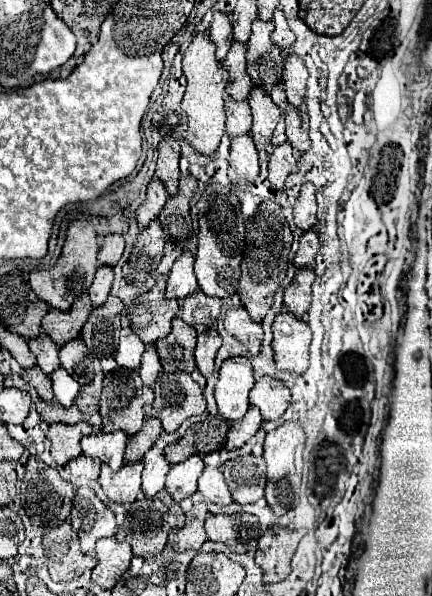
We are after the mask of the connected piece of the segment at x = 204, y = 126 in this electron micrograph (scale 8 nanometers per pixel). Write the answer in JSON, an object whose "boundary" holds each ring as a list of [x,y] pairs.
{"boundary":[[[198,35],[190,47],[188,47],[188,59],[182,63],[184,77],[188,81],[182,109],[188,115],[188,129],[186,129],[186,141],[188,145],[198,151],[200,155],[212,155],[220,139],[224,135],[224,87],[226,87],[226,71],[222,69],[222,63],[214,57],[214,43],[206,35]]]}

